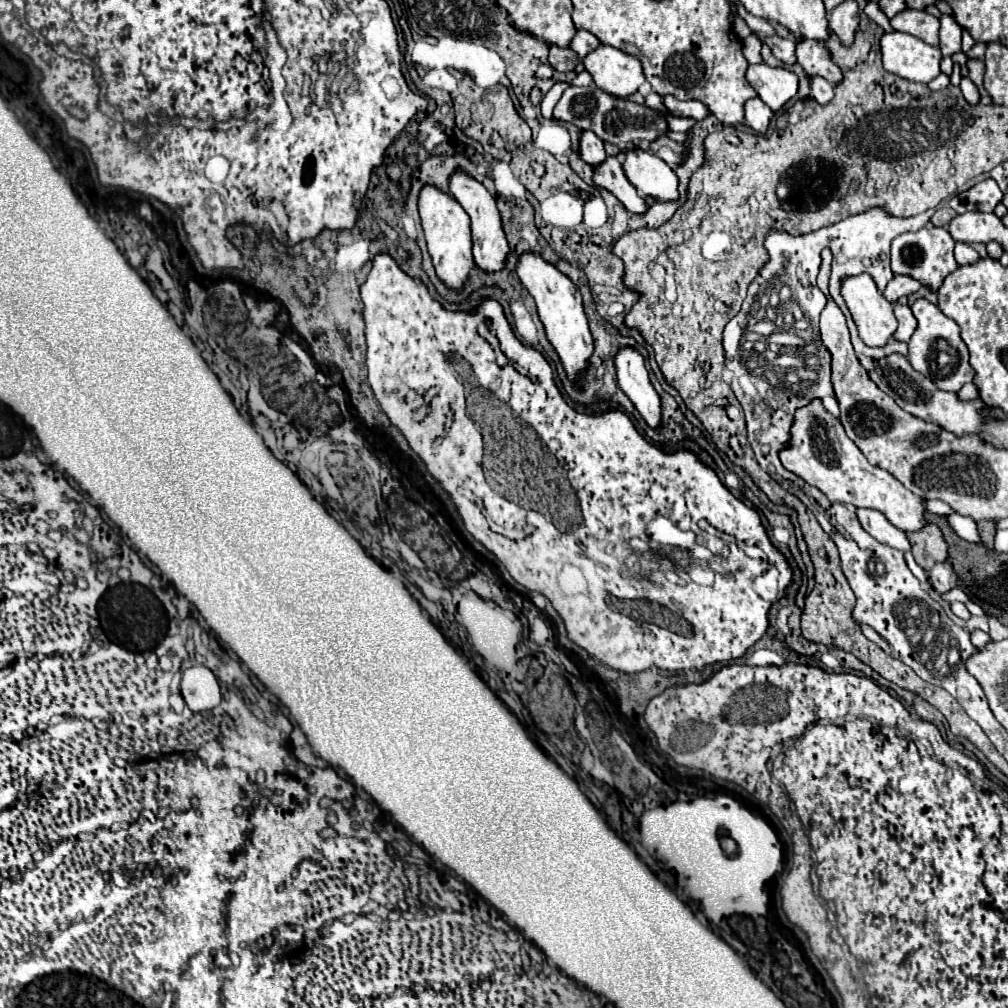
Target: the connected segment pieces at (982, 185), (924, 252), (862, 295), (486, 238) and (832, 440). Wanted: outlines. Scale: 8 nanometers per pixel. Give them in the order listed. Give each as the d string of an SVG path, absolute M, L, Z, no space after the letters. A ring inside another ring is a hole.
M984 179L980 183L976 183L974 187L970 187L964 193L954 195L948 205L956 211L956 213L966 213L966 211L984 211L984 213L994 213L996 205L1002 201L1004 193L1000 191L1000 187L996 185L994 179Z
M926 223L922 229L914 233L904 233L892 241L892 271L912 277L928 287L932 293L936 293L944 277L958 269L958 263L954 259L954 245L956 241L944 227L934 227L932 223Z
M870 275L848 277L842 283L842 295L858 327L860 339L868 347L884 347L896 333L896 317L892 305L876 289Z
M454 169L450 175L450 193L452 197L466 209L466 213L472 219L472 249L474 249L474 261L482 271L498 271L504 267L506 255L508 255L508 241L502 231L500 213L496 209L494 197L486 191L482 183L478 183L474 177L470 177L462 169Z
M812 401L810 405L796 409L792 439L786 443L786 449L780 451L780 461L788 471L818 487L832 503L876 509L902 531L920 531L928 525L924 517L924 499L916 497L910 489L896 481L892 473L870 465L862 451L846 435L844 427L824 409L822 401Z

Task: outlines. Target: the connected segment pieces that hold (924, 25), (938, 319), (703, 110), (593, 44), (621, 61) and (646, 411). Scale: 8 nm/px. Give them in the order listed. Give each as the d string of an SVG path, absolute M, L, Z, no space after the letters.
M904 9L902 13L898 13L892 21L894 31L900 33L910 33L918 39L922 39L928 45L938 45L938 29L940 29L940 21L926 13L926 11L916 11L916 9Z
M918 299L912 305L912 313L918 319L918 329L908 343L908 361L924 377L934 381L944 391L960 391L962 385L974 379L974 369L968 361L968 347L960 337L960 327L948 319L936 305L926 299Z
M664 97L664 105L674 117L692 117L694 121L702 121L710 115L708 107L702 101L678 101L676 97Z
M582 29L582 31L578 31L578 33L576 33L576 37L572 39L570 49L574 49L574 51L578 53L578 57L580 57L580 59L584 59L584 57L586 57L586 55L588 55L592 49L596 49L598 45L600 45L598 37Z
M600 45L596 51L592 51L584 59L584 65L594 83L616 97L636 93L646 81L638 57L632 57L610 45Z
M620 345L614 355L618 387L630 397L638 413L650 427L660 425L660 397L652 387L646 371L644 357L630 345Z

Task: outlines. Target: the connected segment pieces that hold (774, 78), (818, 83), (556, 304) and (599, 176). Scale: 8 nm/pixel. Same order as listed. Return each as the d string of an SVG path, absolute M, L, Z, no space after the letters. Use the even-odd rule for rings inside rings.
M750 65L746 79L774 113L780 111L798 93L798 77L784 67Z
M812 77L812 93L810 93L810 97L814 99L814 101L818 101L820 105L828 105L830 101L832 101L832 97L834 97L834 87L828 83L828 81L824 81L822 77Z
M524 251L518 257L516 273L518 273L522 285L528 289L528 293L534 297L540 321L548 335L548 341L558 351L568 377L578 379L584 373L584 369L588 367L588 359L594 353L594 343L592 343L592 335L588 329L588 319L582 309L582 295L580 295L578 287L572 283L572 279L568 275L560 273L560 269L556 269L556 265L548 263L540 253Z
M608 157L600 167L596 167L594 183L598 187L608 189L618 201L622 201L622 205L628 211L632 211L636 215L644 215L648 211L646 199L642 195L638 195L636 187L628 181L628 177L624 177L622 163L616 157Z

